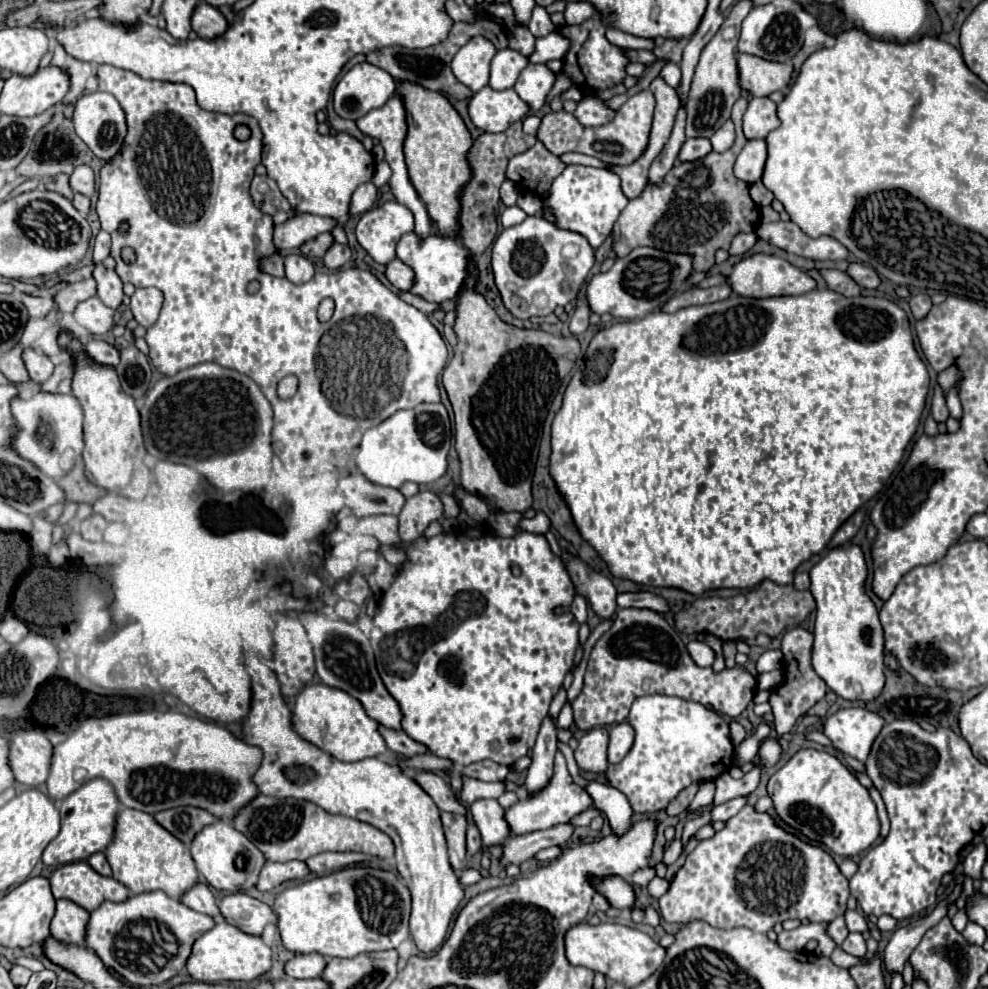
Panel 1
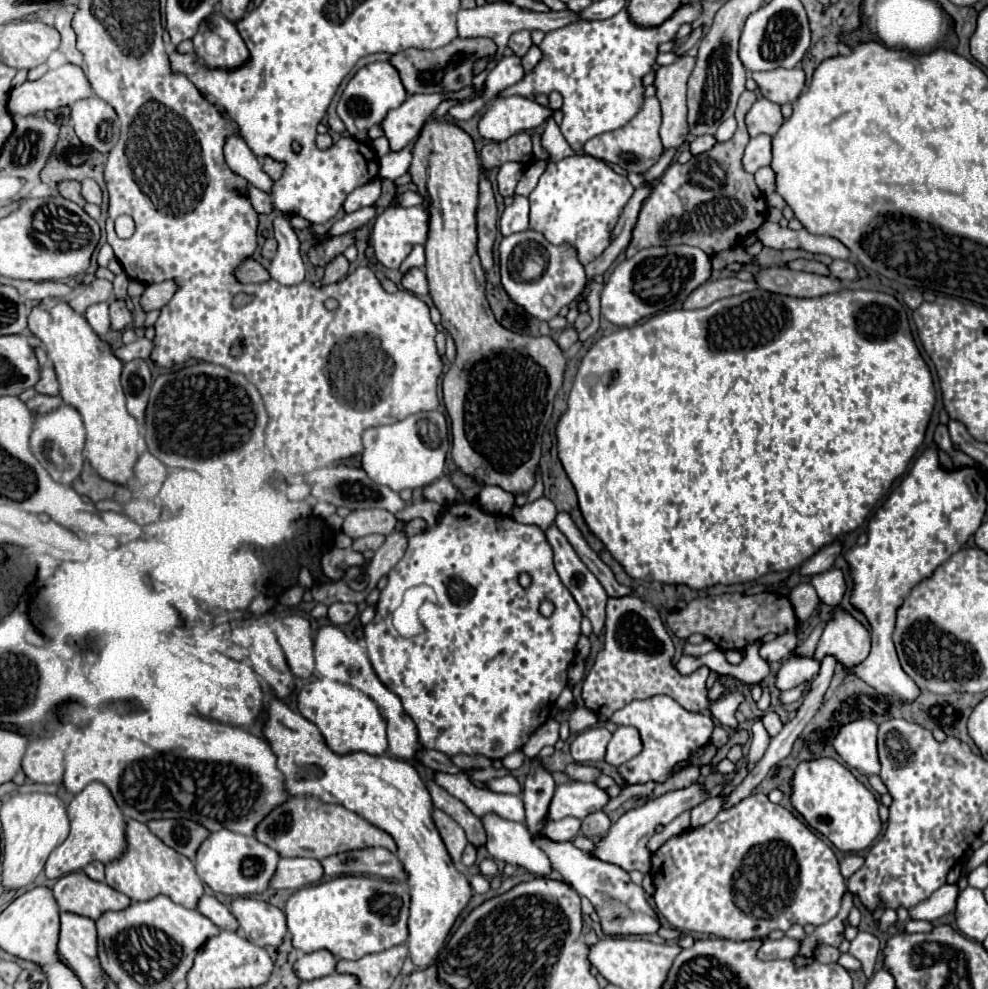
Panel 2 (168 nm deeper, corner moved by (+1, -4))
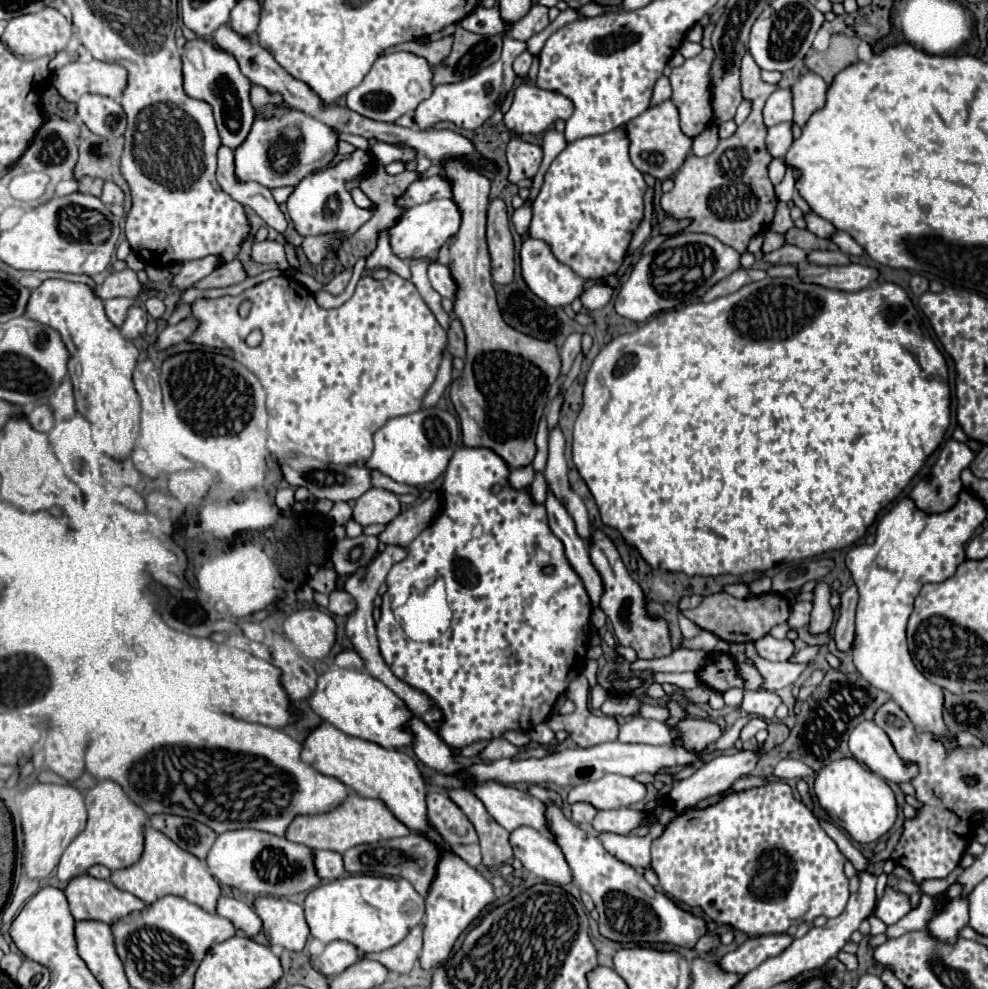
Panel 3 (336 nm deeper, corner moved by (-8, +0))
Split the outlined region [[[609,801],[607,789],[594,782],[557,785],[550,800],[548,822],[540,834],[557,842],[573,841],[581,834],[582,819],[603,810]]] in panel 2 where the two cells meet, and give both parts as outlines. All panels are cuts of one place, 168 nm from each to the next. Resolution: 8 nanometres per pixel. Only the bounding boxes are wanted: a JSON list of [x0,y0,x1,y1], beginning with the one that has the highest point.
[[548,782,610,821],[540,816,582,842]]

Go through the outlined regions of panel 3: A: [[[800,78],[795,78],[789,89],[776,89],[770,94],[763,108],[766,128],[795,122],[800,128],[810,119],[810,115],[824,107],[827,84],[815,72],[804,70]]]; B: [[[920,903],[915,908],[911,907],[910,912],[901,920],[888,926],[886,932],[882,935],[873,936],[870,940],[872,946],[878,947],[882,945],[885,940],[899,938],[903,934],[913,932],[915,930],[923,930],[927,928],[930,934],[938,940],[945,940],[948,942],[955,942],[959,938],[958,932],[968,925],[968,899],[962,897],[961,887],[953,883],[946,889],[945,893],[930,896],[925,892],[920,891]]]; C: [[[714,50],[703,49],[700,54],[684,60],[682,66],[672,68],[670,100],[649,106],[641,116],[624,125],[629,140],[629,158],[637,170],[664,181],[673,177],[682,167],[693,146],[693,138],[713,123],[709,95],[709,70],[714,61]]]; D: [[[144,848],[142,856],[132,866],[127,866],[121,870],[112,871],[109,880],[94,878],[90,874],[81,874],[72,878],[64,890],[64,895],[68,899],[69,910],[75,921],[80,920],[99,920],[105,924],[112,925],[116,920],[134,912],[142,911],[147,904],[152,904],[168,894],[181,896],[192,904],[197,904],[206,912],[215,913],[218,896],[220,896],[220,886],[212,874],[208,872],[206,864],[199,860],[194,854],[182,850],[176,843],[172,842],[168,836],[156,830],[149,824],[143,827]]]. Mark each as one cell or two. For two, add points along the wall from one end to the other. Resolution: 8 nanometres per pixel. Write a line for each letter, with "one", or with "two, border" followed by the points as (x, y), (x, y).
A: two, border (789, 88), (792, 97), (793, 121)
B: two, border (945, 893), (947, 901), (928, 922), (927, 927)
C: two, border (671, 99), (678, 112), (678, 122), (681, 131), (692, 139)
D: two, border (109, 881), (120, 889), (133, 893), (146, 904)

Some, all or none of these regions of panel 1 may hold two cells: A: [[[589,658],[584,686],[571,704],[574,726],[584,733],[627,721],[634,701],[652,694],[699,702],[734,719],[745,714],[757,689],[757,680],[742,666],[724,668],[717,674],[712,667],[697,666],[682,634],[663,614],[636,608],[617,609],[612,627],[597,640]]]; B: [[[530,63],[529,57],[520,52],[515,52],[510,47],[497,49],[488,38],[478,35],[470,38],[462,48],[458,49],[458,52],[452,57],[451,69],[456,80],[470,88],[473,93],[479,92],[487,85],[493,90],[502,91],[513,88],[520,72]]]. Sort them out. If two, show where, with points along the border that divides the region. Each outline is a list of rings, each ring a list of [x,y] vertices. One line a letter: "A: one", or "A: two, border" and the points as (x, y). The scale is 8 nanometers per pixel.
A: one
B: two, border (497, 49), (489, 64), (489, 84)

